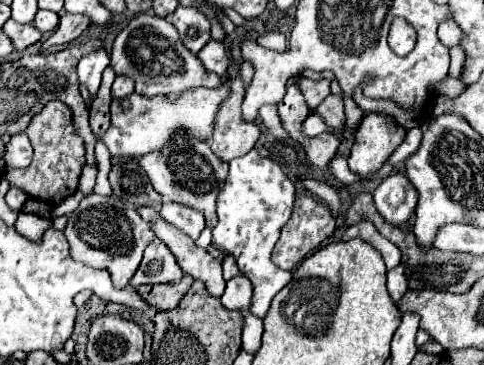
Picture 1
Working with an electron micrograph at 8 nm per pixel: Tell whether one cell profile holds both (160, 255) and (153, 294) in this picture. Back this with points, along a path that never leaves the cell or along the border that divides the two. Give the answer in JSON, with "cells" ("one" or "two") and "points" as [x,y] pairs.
{"cells":"two","points":[[137,290],[139,287],[145,285],[180,283],[182,281],[182,278],[184,277],[184,274]]}

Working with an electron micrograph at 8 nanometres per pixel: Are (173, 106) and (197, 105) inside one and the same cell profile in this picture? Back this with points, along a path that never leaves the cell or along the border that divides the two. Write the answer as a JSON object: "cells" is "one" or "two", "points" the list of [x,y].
{"cells":"one","points":[[185,109]]}

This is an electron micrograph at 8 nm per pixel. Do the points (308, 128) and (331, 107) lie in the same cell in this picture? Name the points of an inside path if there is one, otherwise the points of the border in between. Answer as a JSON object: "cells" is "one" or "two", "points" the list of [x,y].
{"cells":"two","points":[[316,112],[319,115],[323,116],[324,122],[327,123],[328,126],[331,126],[336,130]]}

